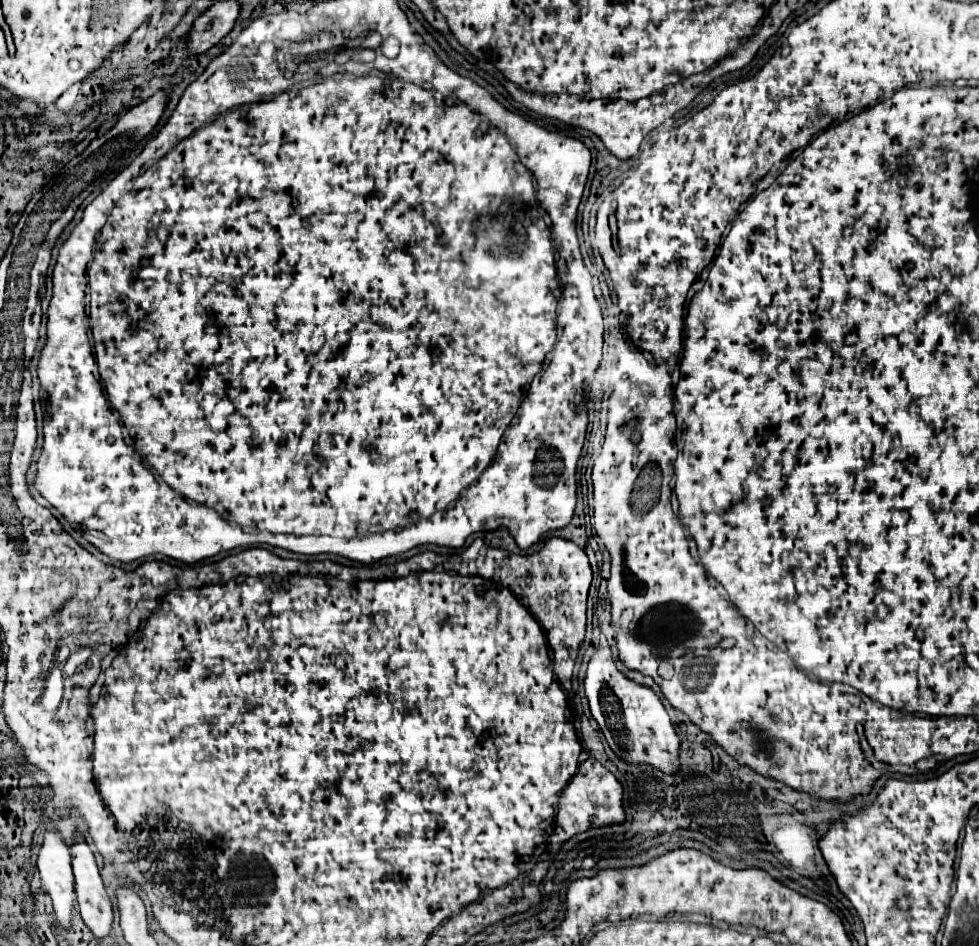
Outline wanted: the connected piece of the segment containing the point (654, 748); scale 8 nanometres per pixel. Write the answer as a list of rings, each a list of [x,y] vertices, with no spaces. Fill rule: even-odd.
[[[610,647],[596,649],[594,657],[588,663],[584,687],[590,701],[592,717],[600,725],[600,731],[604,733],[610,749],[618,755],[618,759],[630,765],[648,763],[668,775],[678,773],[682,741],[676,735],[664,705],[652,689],[636,685],[616,669]]]

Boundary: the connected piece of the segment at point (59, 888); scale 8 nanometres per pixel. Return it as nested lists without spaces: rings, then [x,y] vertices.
[[[52,823],[46,829],[46,837],[38,855],[38,869],[42,883],[52,899],[58,923],[62,929],[68,929],[72,909],[76,907],[74,875],[70,863],[70,849]]]

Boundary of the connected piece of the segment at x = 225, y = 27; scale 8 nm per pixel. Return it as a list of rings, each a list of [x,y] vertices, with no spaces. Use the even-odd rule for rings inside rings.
[[[220,1],[210,5],[192,25],[188,33],[188,55],[196,57],[214,47],[230,33],[240,9],[234,1]]]

